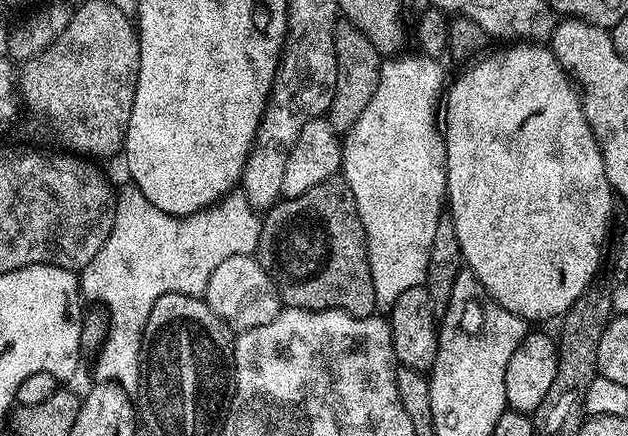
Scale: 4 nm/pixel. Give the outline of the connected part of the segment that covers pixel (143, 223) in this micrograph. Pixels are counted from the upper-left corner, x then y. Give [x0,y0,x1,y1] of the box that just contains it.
[79,183,260,393]

